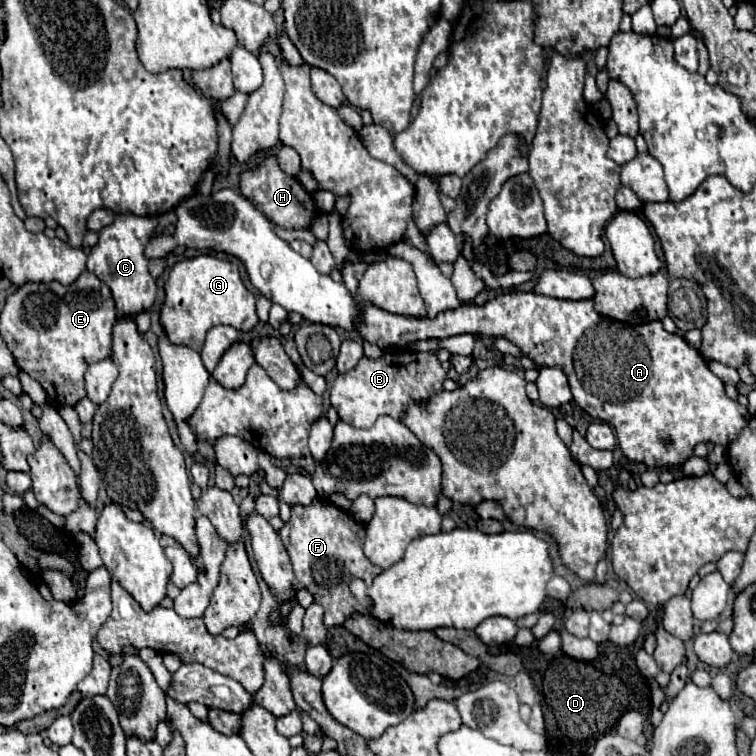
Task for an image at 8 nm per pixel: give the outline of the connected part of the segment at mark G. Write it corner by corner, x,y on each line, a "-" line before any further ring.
197,255
173,265
165,281
165,303
161,305
161,325
173,345
187,345
195,351
203,347
205,333
215,325
231,325
237,331
251,331
257,325
255,297
245,289
235,263

